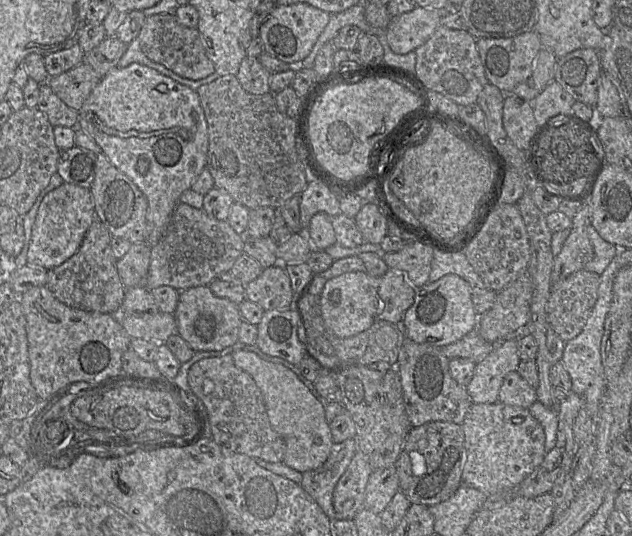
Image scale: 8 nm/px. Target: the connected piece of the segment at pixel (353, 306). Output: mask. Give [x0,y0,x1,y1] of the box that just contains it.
[320,269,416,338]

